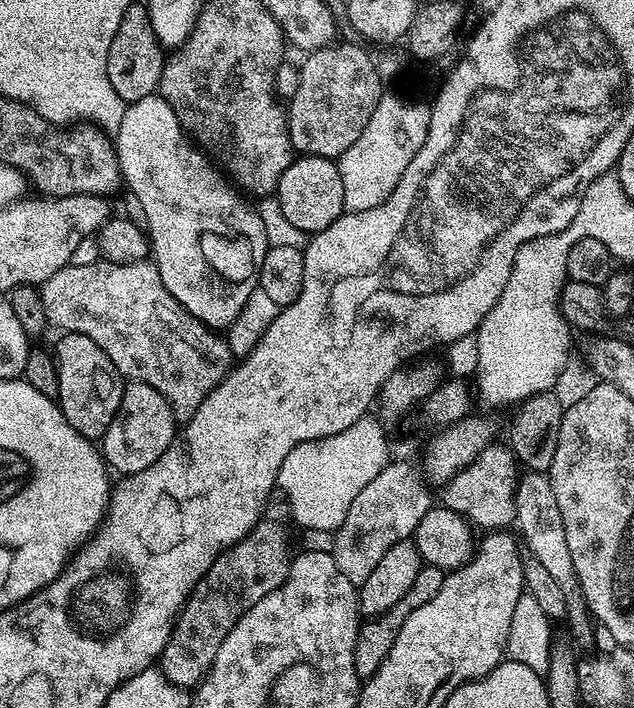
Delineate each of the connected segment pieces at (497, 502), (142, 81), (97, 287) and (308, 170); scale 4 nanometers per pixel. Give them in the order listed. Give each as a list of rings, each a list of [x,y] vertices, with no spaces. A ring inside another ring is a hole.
[[[489,443],[488,447],[470,462],[454,478],[448,481],[443,489],[443,507],[454,510],[459,516],[464,517],[469,525],[480,530],[504,530],[516,518],[516,482],[518,479],[518,461],[512,455],[511,448],[503,443]],[[477,524],[477,525],[476,525]]]
[[[134,2],[122,18],[122,26],[118,26],[118,34],[114,34],[114,42],[110,42],[110,54],[106,58],[106,78],[110,78],[114,94],[118,94],[125,105],[136,104],[142,98],[153,95],[160,87],[165,63],[166,54],[154,34],[148,9],[143,3]]]
[[[148,260],[133,264],[69,264],[67,268],[58,270],[44,281],[39,291],[49,325],[57,324],[61,333],[86,334],[90,342],[98,342],[106,358],[110,358],[110,362],[114,362],[114,366],[120,371],[121,377],[128,382],[137,380],[154,386],[154,390],[158,390],[158,394],[162,394],[162,398],[170,402],[177,421],[194,418],[194,410],[202,406],[214,386],[222,383],[233,367],[234,357],[228,348],[227,339],[204,324],[199,324],[174,299],[170,290],[166,290],[162,274],[158,274],[155,263]]]
[[[297,155],[286,174],[282,174],[274,195],[282,206],[282,214],[286,214],[286,219],[305,234],[326,230],[330,222],[337,220],[346,211],[339,163],[327,156]]]

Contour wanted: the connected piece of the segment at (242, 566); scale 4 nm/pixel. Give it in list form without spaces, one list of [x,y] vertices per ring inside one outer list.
[[[261,518],[236,544],[221,552],[206,574],[194,586],[172,625],[166,646],[160,651],[159,671],[175,687],[195,689],[208,675],[218,654],[218,646],[230,630],[270,590],[278,590],[290,574],[294,549],[288,541],[288,528],[280,520]]]

